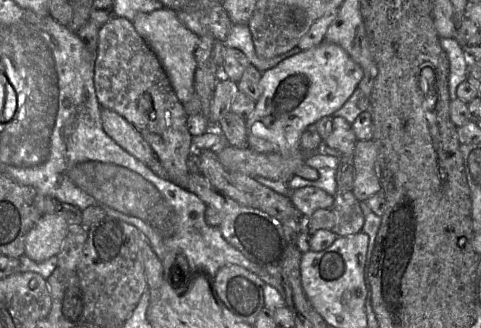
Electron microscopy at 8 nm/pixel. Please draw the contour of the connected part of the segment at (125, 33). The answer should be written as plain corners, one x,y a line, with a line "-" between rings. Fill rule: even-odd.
113,17
100,28
94,84
101,107
116,112
133,125
162,162
169,177
168,181
185,188
190,174
187,159
191,153
193,138
188,130
189,116
158,58
128,19
-
144,93
152,97
151,112
140,111
138,108
139,98

